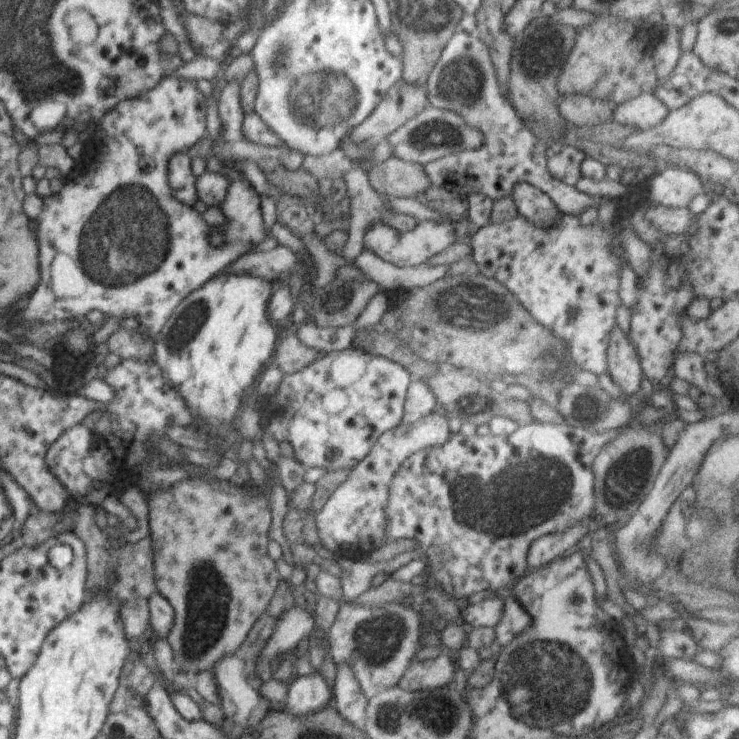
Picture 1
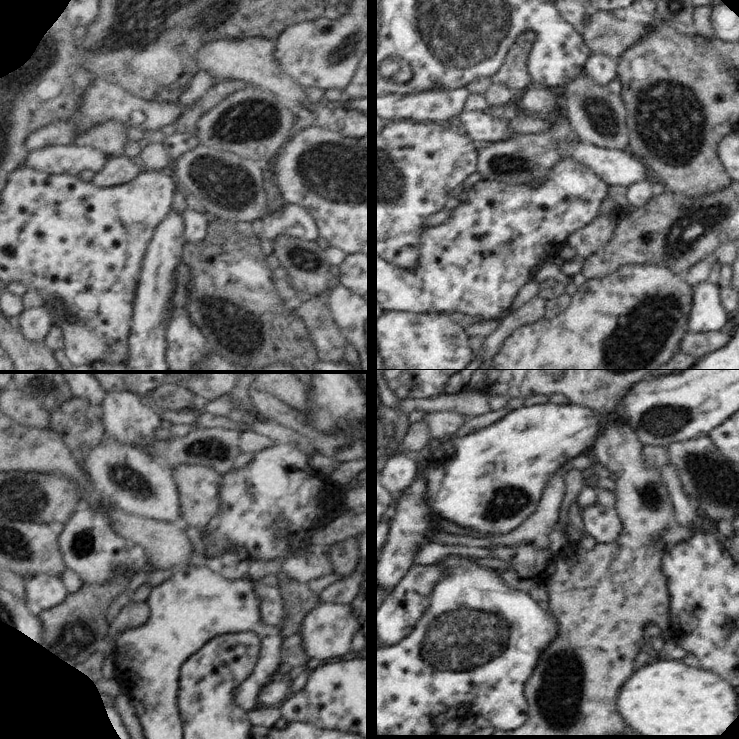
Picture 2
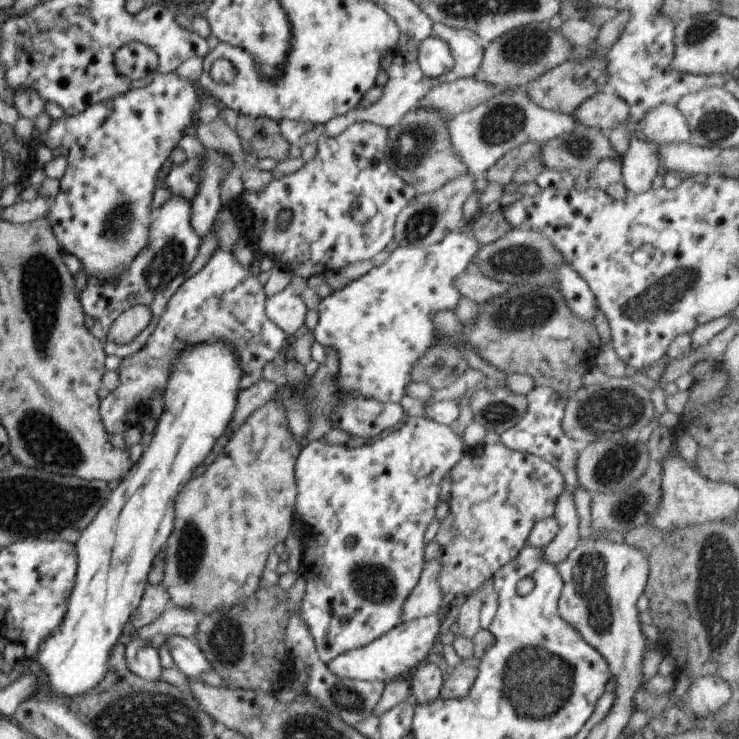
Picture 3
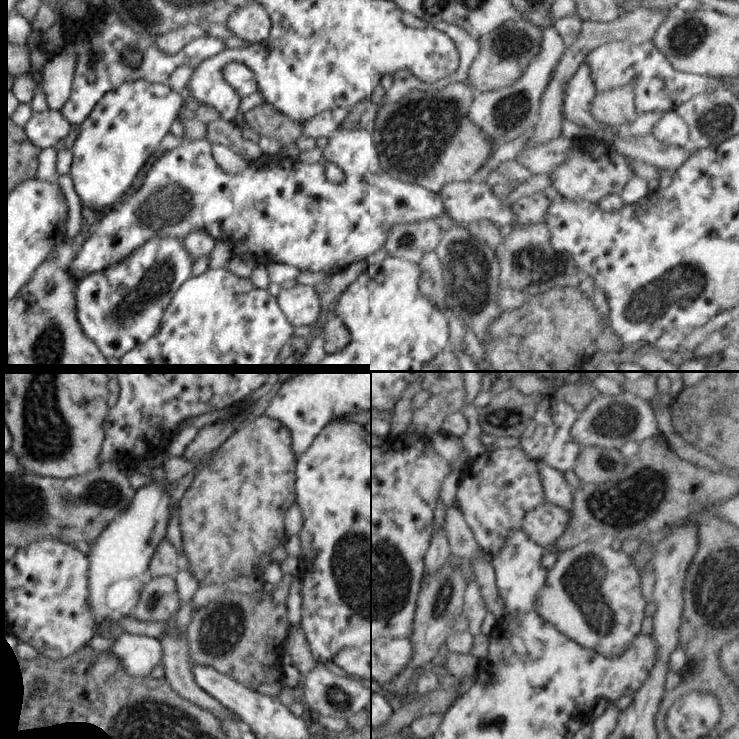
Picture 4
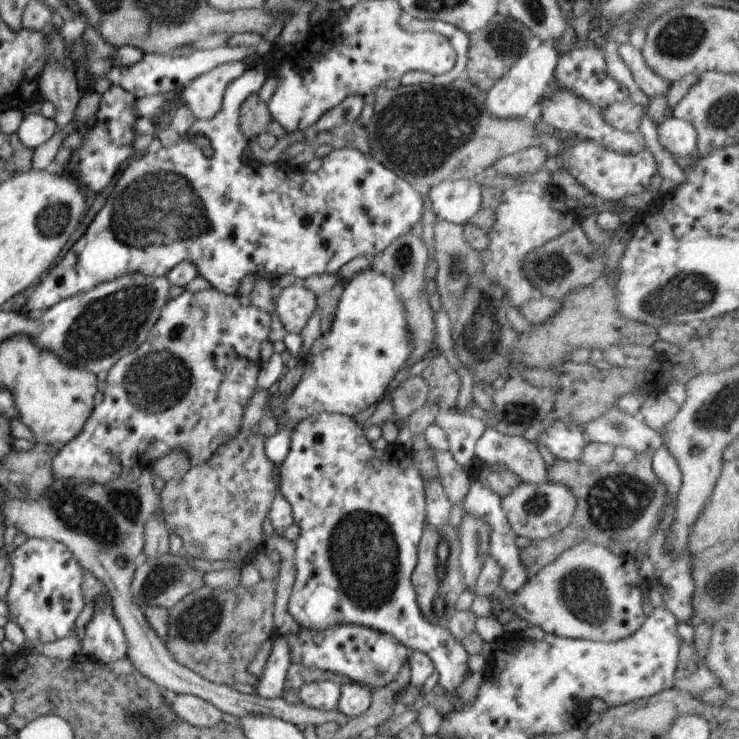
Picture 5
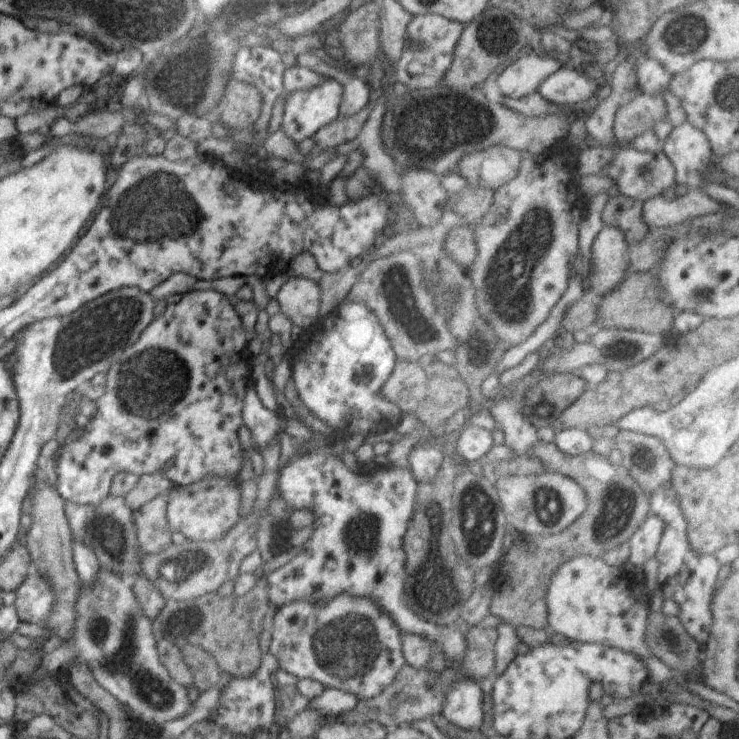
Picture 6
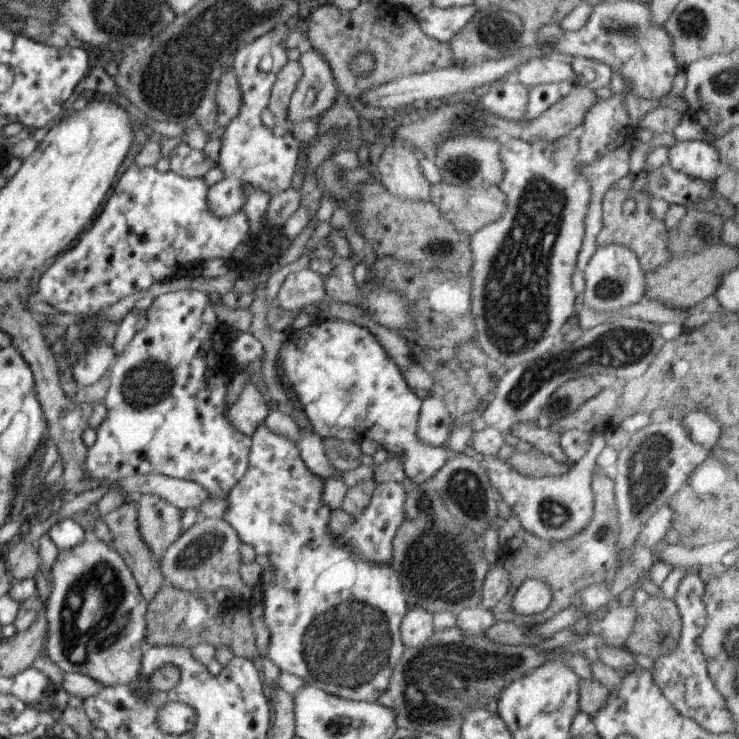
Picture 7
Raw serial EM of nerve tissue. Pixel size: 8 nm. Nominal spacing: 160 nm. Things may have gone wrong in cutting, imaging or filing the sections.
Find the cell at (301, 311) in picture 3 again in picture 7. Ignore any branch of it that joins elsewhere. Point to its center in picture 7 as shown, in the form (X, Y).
(301, 289)

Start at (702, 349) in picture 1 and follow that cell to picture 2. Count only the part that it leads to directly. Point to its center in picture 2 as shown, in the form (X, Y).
(70, 158)

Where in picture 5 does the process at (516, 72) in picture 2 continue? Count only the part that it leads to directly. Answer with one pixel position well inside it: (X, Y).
(108, 714)

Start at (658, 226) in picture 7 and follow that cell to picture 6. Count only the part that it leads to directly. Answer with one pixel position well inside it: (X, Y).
(622, 213)

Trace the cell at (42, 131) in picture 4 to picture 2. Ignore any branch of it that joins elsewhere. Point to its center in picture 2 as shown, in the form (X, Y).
(472, 651)

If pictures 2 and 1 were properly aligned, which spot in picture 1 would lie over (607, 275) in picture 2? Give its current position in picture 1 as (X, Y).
(263, 594)

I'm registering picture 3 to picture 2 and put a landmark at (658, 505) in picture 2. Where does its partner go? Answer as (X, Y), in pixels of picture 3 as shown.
(67, 457)

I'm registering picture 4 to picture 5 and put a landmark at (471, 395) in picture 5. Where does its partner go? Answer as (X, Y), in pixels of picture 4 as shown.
(473, 398)

